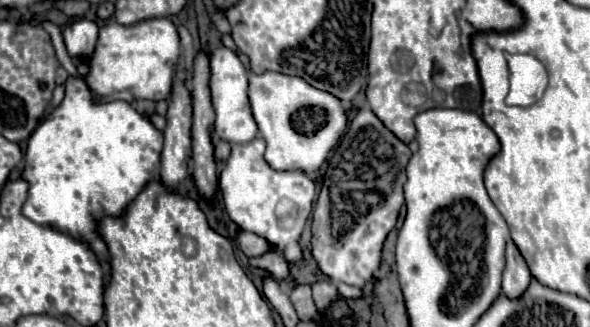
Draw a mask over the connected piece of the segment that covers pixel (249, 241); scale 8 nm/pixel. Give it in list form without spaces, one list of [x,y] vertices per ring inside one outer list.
[[[240,233],[238,235],[238,245],[240,245],[240,249],[242,249],[242,253],[246,257],[258,257],[264,251],[272,251],[274,249],[274,247],[268,245],[266,239],[262,239],[262,237],[254,235],[254,233]]]

